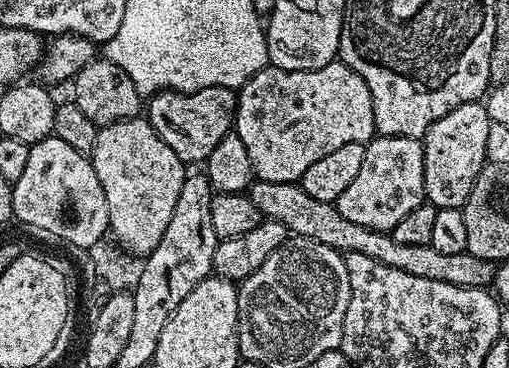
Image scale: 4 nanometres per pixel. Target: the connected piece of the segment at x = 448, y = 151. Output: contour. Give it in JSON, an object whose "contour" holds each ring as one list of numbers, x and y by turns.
{"contour":[[481,101,460,104,460,108,452,108,448,116,440,116,428,127,424,135,422,147,424,148,424,192,425,201,431,202,439,210,456,208,461,210,468,200,468,192,472,192,472,184,476,184,476,176,487,164,486,149,488,148,488,128,491,120]]}

